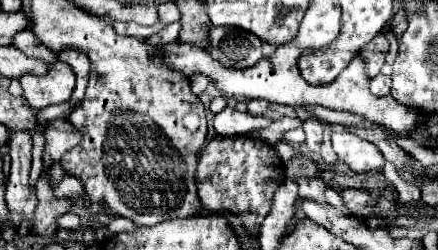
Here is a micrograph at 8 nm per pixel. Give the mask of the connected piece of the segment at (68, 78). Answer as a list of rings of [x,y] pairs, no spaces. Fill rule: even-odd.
[[[55,61],[47,75],[23,75],[19,83],[29,107],[43,109],[53,103],[69,101],[75,87],[75,73],[67,63]]]

